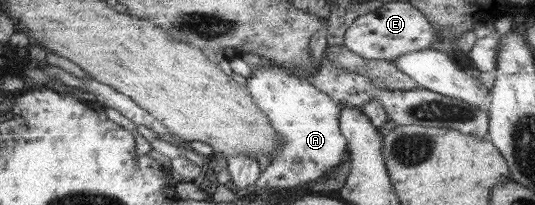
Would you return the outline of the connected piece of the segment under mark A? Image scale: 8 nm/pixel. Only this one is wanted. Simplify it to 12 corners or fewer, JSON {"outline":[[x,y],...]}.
{"outline":[[254,66],[246,86],[284,142],[256,189],[331,177],[343,108],[309,77]]}

